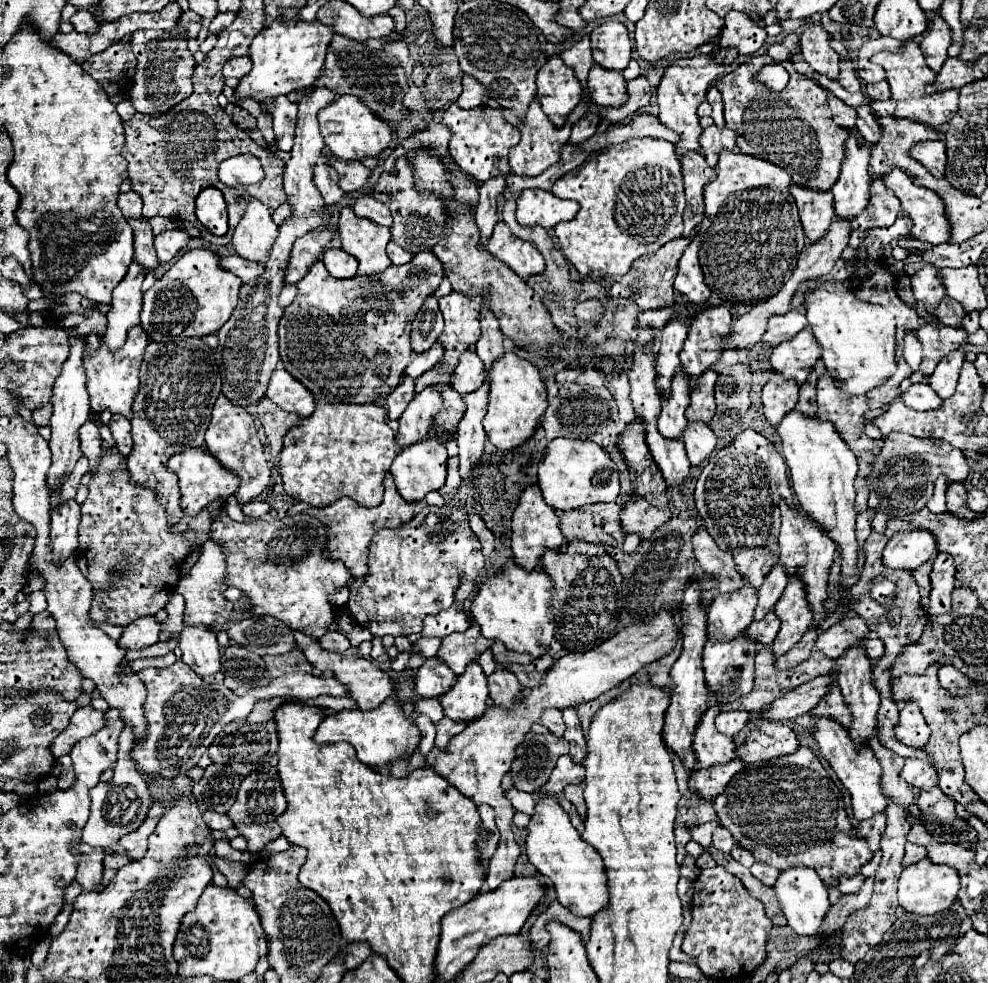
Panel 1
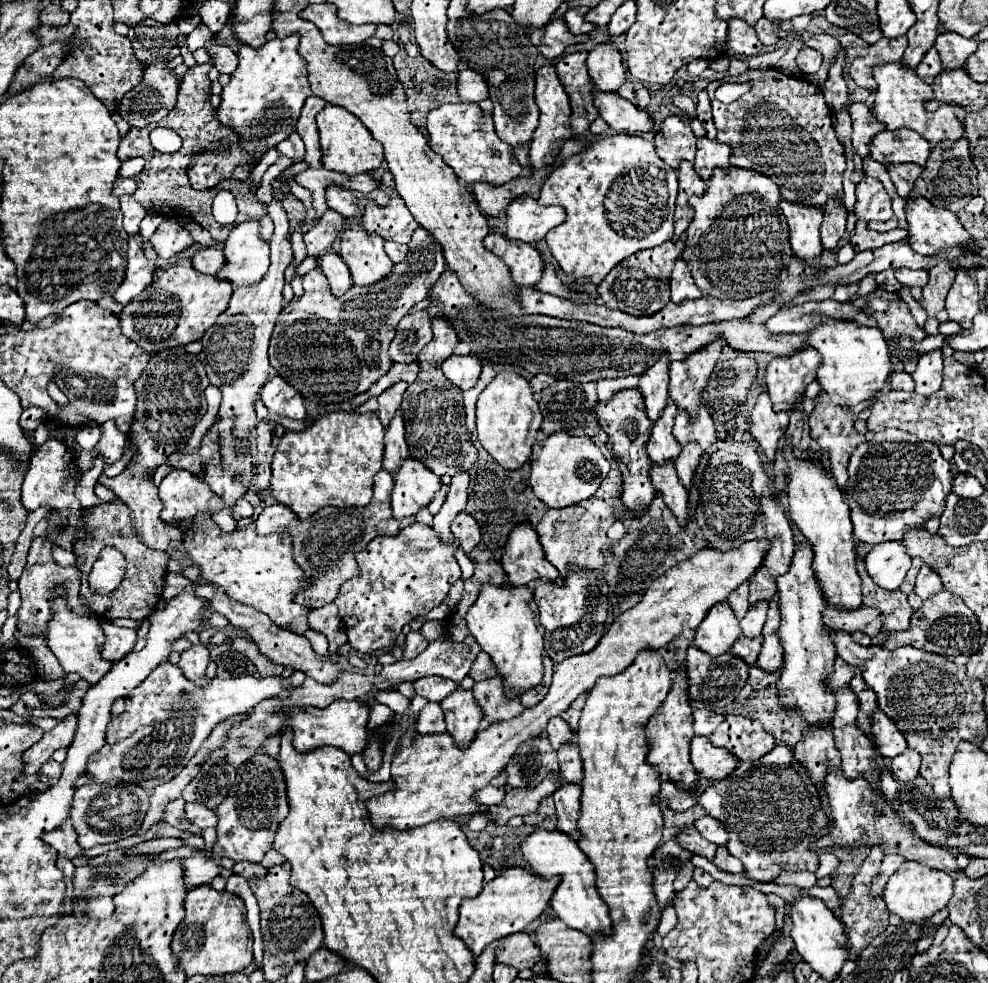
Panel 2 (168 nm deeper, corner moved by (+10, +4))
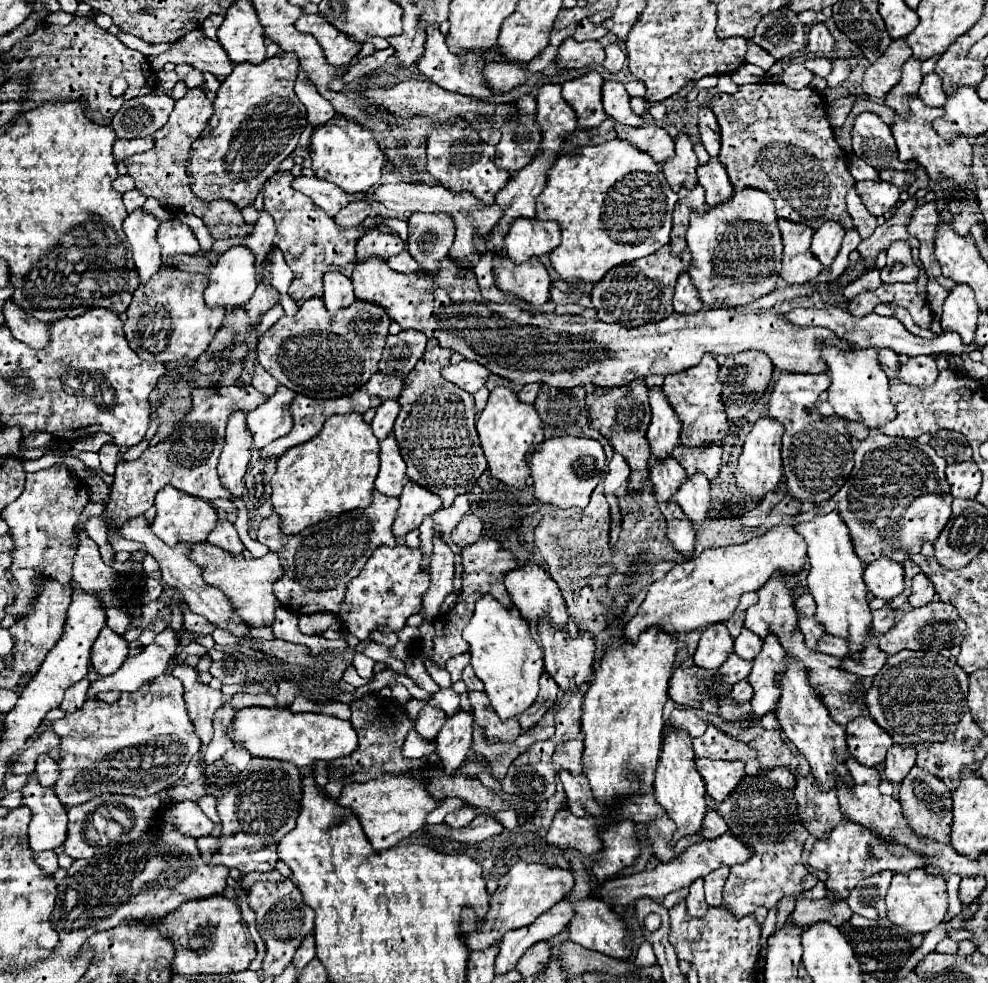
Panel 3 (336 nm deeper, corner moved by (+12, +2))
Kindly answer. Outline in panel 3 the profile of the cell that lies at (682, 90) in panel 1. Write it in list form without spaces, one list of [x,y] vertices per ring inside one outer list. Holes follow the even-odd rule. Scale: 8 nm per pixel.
[[[679,135],[675,139],[675,157],[667,161],[667,165],[661,165],[661,171],[671,185],[671,189],[677,193],[681,187],[693,189],[697,185],[697,157],[693,153],[691,139],[687,135]]]

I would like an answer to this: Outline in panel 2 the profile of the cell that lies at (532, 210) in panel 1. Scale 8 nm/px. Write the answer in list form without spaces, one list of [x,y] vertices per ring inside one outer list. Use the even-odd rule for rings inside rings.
[[[531,195],[513,199],[507,207],[507,237],[525,243],[535,243],[547,235],[549,229],[565,221],[565,209],[557,205],[539,205]]]

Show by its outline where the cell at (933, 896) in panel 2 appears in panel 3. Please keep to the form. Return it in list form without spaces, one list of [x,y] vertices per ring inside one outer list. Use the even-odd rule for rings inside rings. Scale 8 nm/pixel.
[[[915,869],[909,873],[899,873],[891,879],[891,885],[885,895],[887,903],[887,917],[911,931],[911,933],[929,933],[935,925],[939,925],[945,919],[947,913],[947,887],[943,877],[931,877],[923,873],[923,869]]]

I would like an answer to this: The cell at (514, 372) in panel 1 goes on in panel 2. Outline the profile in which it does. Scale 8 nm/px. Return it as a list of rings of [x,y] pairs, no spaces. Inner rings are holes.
[[[501,371],[495,379],[481,391],[477,401],[477,437],[483,449],[505,469],[521,467],[535,443],[535,433],[539,431],[543,415],[537,401],[533,399],[533,389],[529,381],[517,373]]]

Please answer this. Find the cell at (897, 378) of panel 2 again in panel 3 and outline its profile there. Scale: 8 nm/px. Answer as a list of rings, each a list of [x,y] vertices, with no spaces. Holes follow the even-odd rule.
[[[887,347],[877,349],[877,353],[879,353],[879,363],[881,363],[883,371],[887,373],[887,377],[895,379],[899,375],[899,355]]]

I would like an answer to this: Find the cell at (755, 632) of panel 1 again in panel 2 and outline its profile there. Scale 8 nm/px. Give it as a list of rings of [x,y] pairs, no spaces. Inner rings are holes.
[[[759,635],[759,637],[755,637],[755,639],[749,639],[749,637],[739,637],[737,641],[735,641],[735,645],[731,647],[731,653],[733,655],[737,655],[737,657],[741,657],[745,663],[749,663],[749,665],[755,665],[755,661],[757,661],[757,655],[759,655],[759,651],[761,651],[761,643],[763,643],[763,637]]]

